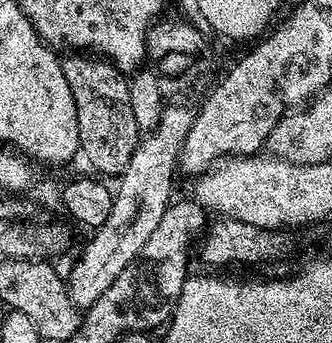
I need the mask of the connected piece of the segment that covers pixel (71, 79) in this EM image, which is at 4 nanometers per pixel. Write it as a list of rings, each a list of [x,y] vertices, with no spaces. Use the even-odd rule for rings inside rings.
[[[82,51],[68,52],[62,62],[65,83],[69,83],[73,107],[77,107],[77,131],[82,156],[87,156],[96,174],[107,179],[118,178],[125,167],[129,167],[129,159],[133,159],[133,151],[141,140],[136,116],[133,115],[128,78],[110,61]]]

